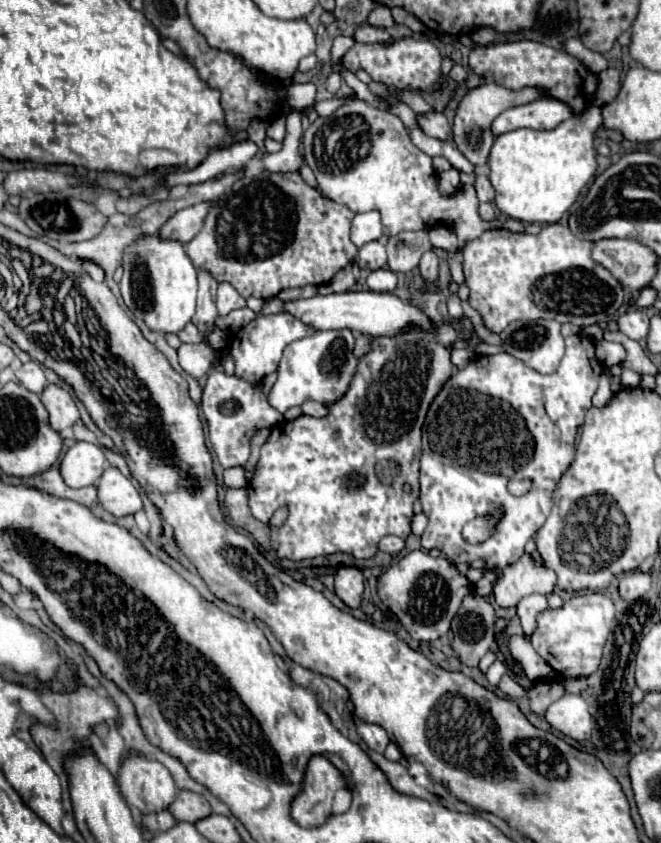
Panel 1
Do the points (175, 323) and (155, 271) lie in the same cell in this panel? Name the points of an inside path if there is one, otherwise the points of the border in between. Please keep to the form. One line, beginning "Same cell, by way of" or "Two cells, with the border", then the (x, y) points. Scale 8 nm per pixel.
Same cell, by way of (169, 297)

